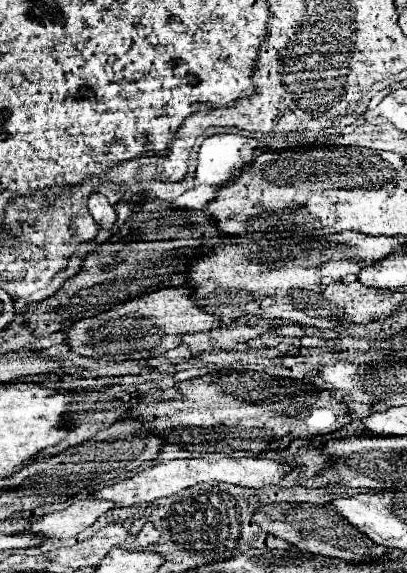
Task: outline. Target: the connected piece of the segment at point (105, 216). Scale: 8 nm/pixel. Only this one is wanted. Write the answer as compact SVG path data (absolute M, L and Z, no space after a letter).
M92 192L88 198L88 210L92 214L92 218L102 226L102 228L112 228L112 224L116 222L116 212L114 208L108 204L108 200L100 194L100 192Z

